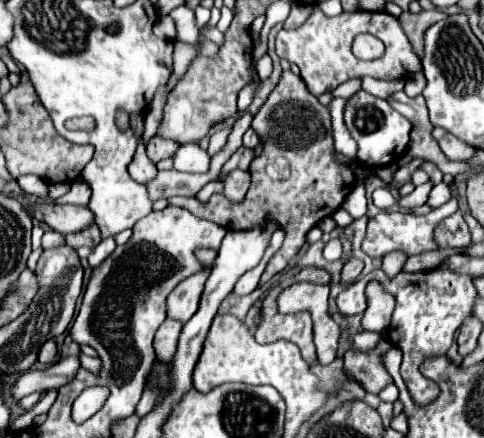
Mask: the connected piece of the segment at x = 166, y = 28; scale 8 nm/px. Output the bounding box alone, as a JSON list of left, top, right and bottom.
[154,17,176,39]

